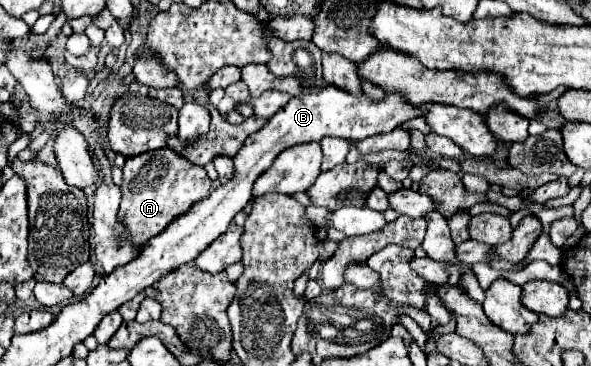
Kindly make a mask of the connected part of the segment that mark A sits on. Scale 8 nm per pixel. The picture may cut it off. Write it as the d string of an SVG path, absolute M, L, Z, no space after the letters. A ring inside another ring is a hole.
M161 148L127 158L123 166L121 192L123 198L117 218L127 232L127 240L135 246L141 246L153 238L153 234L159 234L173 218L177 218L177 214L189 210L193 202L207 198L211 192L211 180L203 166L189 162L171 148Z

